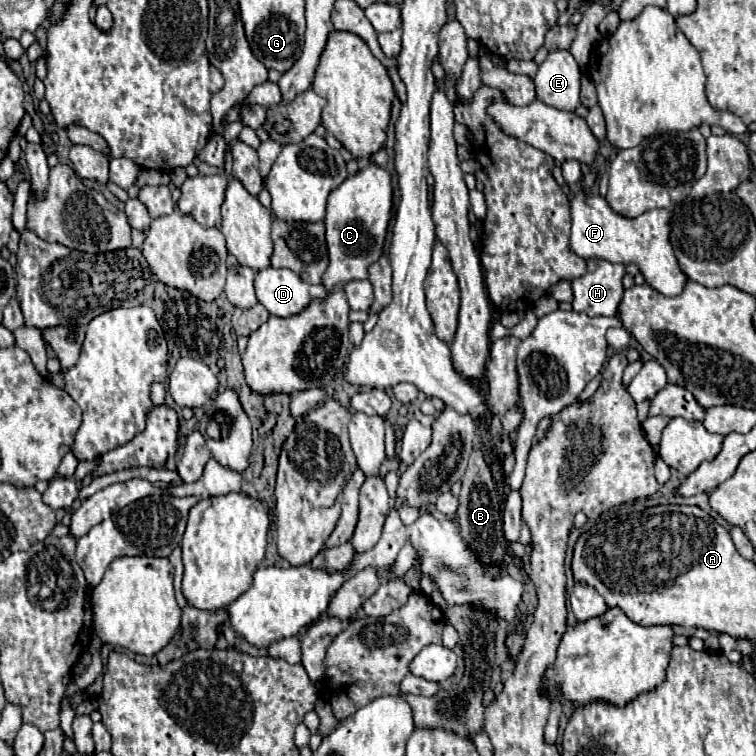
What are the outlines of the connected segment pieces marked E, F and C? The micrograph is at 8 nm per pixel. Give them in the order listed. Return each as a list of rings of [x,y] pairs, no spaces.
[[[569,50],[549,52],[535,76],[537,98],[559,110],[575,110],[579,100],[579,66]]]
[[[579,192],[571,200],[571,218],[573,218],[571,250],[577,256],[585,260],[597,258],[597,260],[607,260],[607,262],[619,262],[625,266],[635,264],[639,272],[645,276],[645,282],[653,286],[657,292],[661,292],[663,296],[677,296],[683,292],[689,278],[681,270],[669,242],[671,218],[673,218],[671,210],[659,208],[631,220],[631,218],[623,218],[615,214],[605,202],[605,198],[597,194]]]
[[[369,164],[357,174],[349,176],[339,188],[329,196],[325,228],[327,228],[327,248],[329,248],[329,268],[323,276],[323,284],[331,290],[333,286],[343,286],[349,280],[367,278],[369,266],[377,262],[383,254],[385,236],[393,210],[393,182],[385,166]]]

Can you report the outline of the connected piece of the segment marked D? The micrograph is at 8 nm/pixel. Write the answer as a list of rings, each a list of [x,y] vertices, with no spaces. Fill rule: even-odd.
[[[261,270],[255,276],[257,300],[269,310],[271,316],[289,318],[309,306],[311,300],[327,298],[325,286],[313,286],[303,282],[295,272],[289,270]]]

